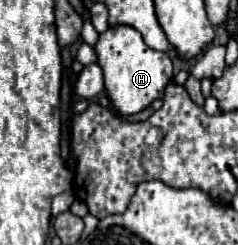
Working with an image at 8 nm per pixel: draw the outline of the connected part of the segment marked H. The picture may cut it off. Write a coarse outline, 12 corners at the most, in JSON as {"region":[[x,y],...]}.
{"region":[[130,25],[94,45],[106,93],[132,115],[164,95],[168,53]]}

